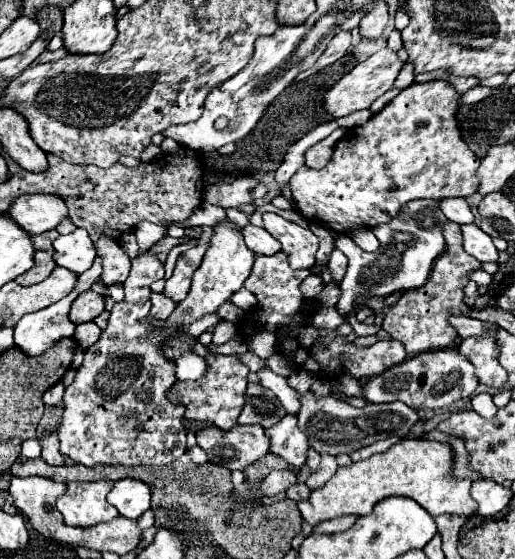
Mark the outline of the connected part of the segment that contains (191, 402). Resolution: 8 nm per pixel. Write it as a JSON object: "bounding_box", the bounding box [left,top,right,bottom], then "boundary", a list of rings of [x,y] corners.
{"bounding_box":[168,355,250,431],"boundary":[[[208,355],[206,361],[208,369],[204,377],[196,381],[176,381],[176,385],[168,391],[168,401],[186,407],[184,419],[206,421],[222,431],[228,431],[236,425],[236,419],[244,407],[246,375],[250,369],[240,361],[238,355]]]}

